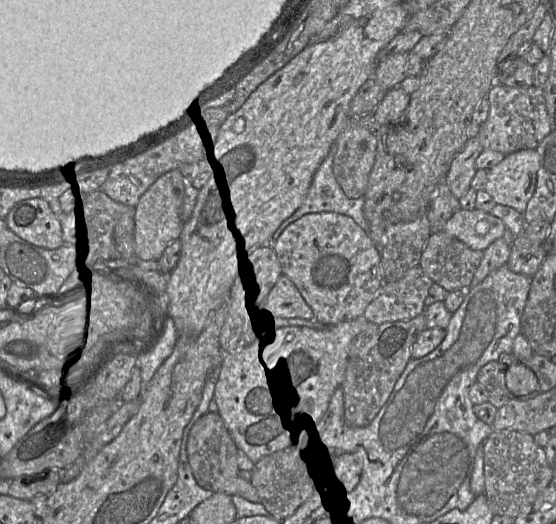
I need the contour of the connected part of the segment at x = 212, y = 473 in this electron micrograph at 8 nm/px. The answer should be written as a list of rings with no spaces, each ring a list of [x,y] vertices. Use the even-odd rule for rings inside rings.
[[[214,399],[211,400],[207,412],[202,415],[192,426],[188,435],[187,455],[189,464],[192,467],[193,474],[197,483],[204,489],[213,493],[222,492],[229,496],[241,496],[251,502],[261,503],[261,498],[250,480],[240,475],[240,470],[246,471],[238,467],[237,464],[238,447],[231,437],[222,417],[218,412],[218,407]]]

